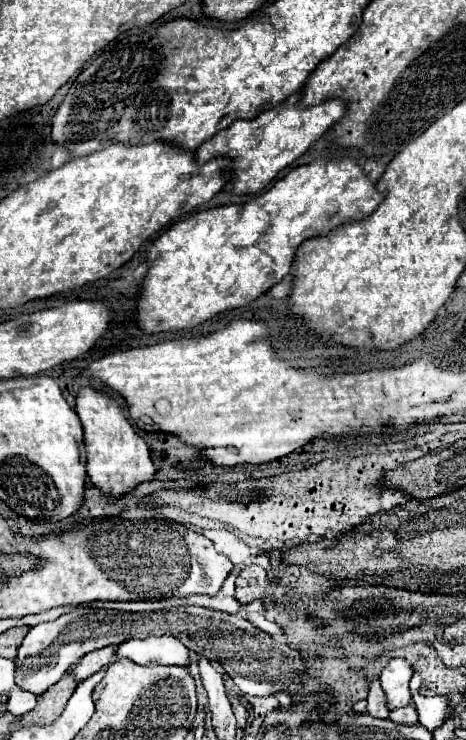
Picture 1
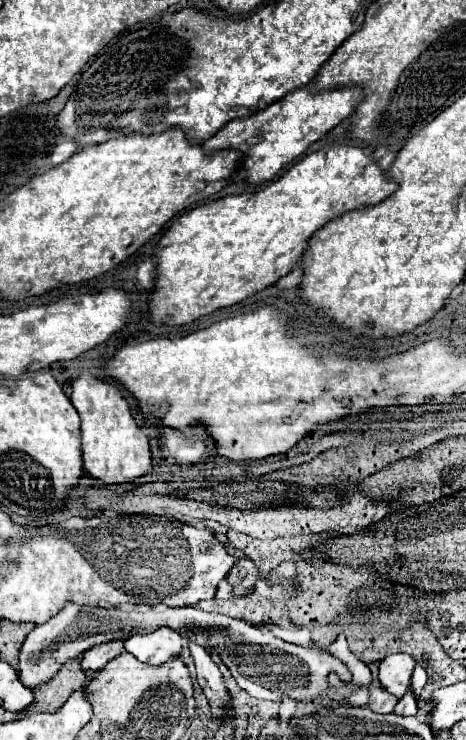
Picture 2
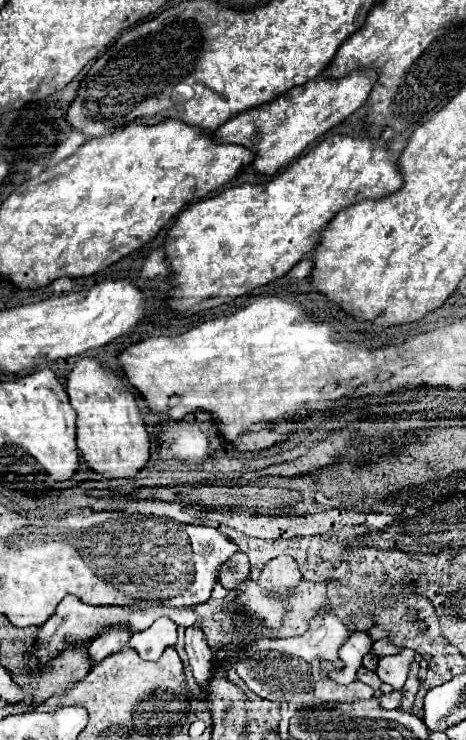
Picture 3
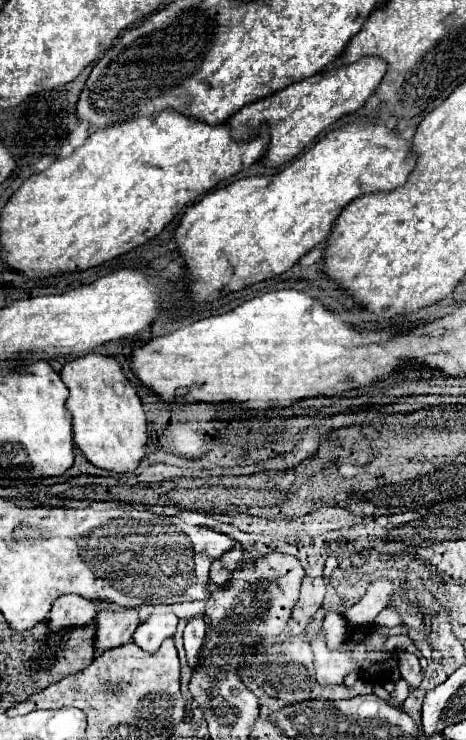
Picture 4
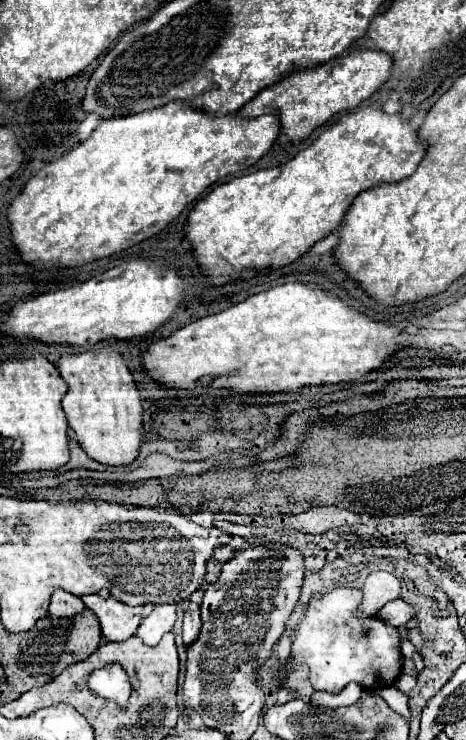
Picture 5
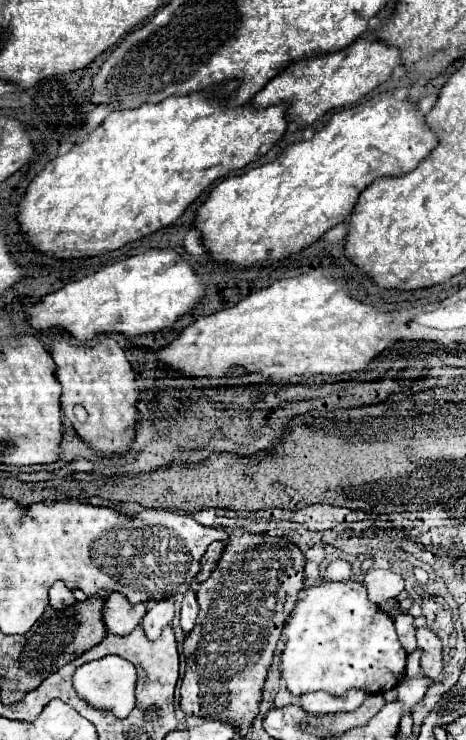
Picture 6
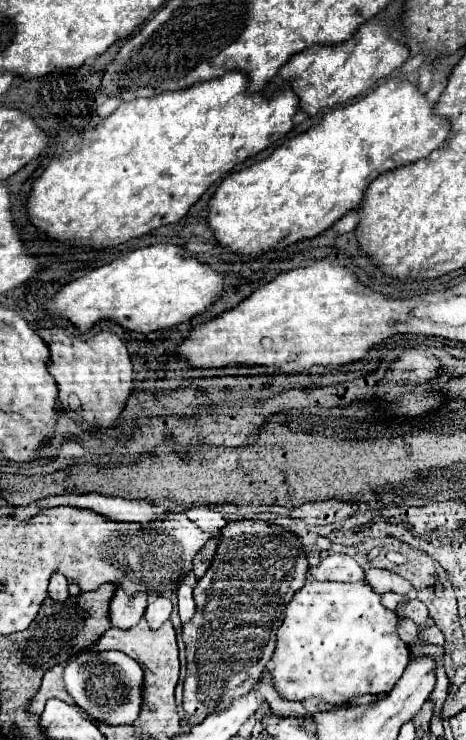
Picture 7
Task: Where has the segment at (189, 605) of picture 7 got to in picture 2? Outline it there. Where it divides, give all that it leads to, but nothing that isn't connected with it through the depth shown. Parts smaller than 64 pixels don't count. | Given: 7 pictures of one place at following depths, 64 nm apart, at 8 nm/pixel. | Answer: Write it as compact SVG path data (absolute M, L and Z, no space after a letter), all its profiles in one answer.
M188 640L188 648L196 666L196 680L200 684L200 688L204 690L206 698L210 700L210 708L212 708L212 716L214 718L222 718L224 716L224 708L228 706L228 690L224 686L224 678L222 672L218 670L218 666L214 664L212 656L208 654L208 650L200 644L196 644L194 640Z

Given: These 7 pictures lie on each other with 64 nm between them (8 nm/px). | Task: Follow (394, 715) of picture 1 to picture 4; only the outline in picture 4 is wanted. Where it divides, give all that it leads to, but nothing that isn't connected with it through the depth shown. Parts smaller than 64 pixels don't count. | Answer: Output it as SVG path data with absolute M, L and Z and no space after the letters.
M396 652L398 656L398 670L400 674L410 682L410 688L416 688L422 680L422 672L420 672L420 664L418 664L418 656L410 654L410 652Z

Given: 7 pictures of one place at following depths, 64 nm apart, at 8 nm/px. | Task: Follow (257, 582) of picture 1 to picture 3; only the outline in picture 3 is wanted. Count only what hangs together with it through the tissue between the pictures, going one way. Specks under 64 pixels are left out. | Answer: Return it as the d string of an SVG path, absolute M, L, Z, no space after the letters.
M238 550L236 556L232 556L232 560L228 560L228 564L224 564L224 568L220 568L218 582L228 590L236 590L238 584L248 578L248 574L250 574L248 556Z

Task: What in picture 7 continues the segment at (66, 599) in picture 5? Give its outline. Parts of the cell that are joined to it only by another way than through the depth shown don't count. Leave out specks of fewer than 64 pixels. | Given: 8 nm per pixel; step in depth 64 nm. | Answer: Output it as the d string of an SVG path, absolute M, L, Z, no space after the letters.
M54 572L50 586L48 586L48 596L52 600L66 600L68 598L68 582L60 572Z

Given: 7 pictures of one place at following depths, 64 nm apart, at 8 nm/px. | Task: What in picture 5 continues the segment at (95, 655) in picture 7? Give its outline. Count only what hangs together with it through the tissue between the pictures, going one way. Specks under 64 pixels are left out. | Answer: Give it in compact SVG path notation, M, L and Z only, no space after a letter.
M106 664L104 668L96 668L86 676L88 690L102 698L112 700L120 706L126 706L132 694L132 684L128 672L120 664Z

